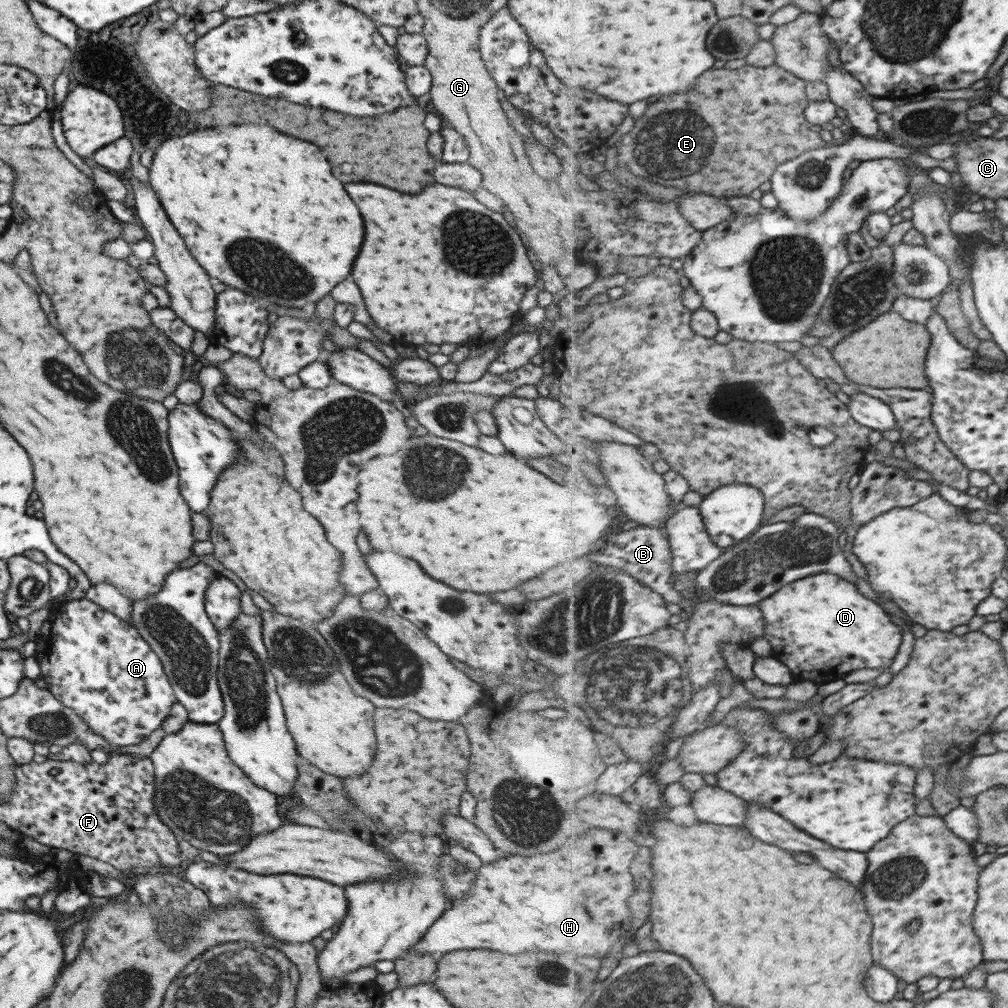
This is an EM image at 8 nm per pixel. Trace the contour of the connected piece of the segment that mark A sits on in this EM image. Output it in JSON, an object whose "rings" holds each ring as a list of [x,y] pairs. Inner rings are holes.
{"rings":[[[85,597],[75,600],[59,600],[54,603],[49,616],[43,620],[34,642],[33,658],[39,667],[39,678],[55,700],[75,711],[89,726],[93,734],[101,736],[111,746],[139,744],[157,728],[169,714],[174,704],[170,682],[162,669],[157,655],[139,636],[129,622],[103,610]]]}

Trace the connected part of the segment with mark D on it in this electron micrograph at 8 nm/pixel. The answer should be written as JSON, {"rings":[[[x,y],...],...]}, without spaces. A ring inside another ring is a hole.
{"rings":[[[832,572],[815,574],[785,585],[758,605],[766,622],[765,638],[770,643],[771,655],[792,670],[796,682],[810,680],[820,686],[842,679],[851,670],[888,669],[903,642],[901,628],[891,622],[889,614],[879,604],[865,598],[854,582]]]}

